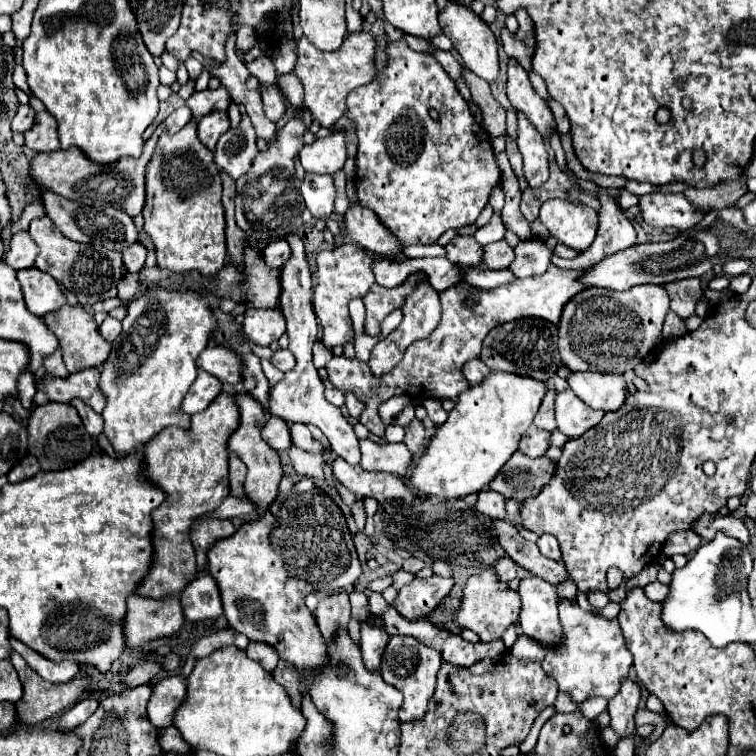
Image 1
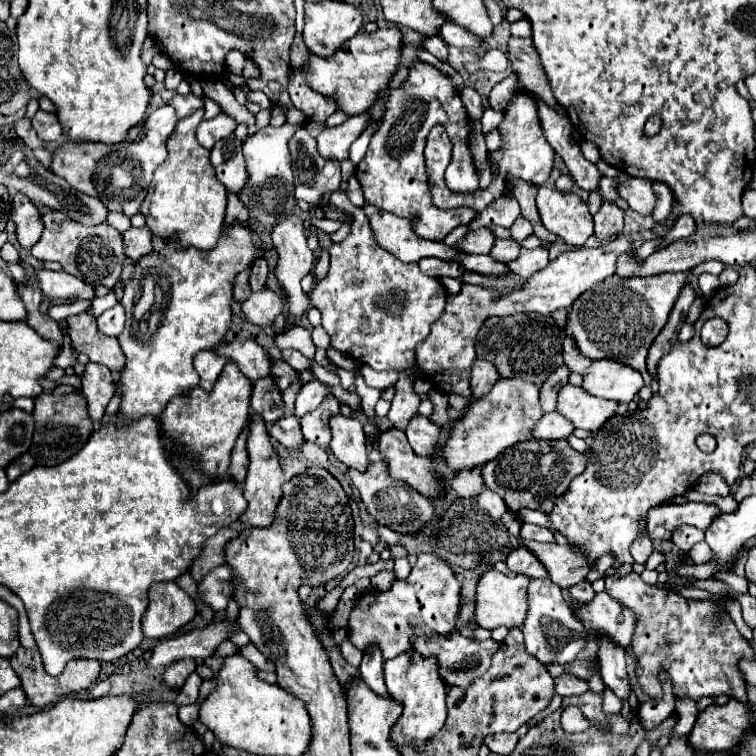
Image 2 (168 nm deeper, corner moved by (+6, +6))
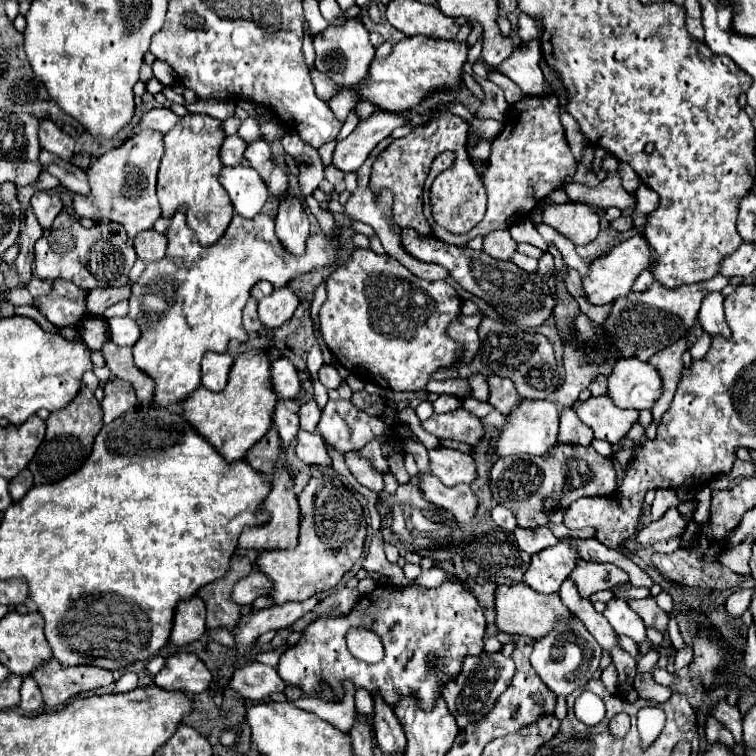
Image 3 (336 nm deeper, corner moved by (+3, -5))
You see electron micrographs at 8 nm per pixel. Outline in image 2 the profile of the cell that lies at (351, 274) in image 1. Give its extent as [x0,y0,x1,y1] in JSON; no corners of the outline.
[311,191,447,431]

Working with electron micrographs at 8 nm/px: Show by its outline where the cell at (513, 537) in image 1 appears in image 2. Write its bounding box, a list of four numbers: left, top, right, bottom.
[519,539,591,589]

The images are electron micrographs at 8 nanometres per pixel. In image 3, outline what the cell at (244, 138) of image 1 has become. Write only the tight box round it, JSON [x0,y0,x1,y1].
[220,164,270,218]

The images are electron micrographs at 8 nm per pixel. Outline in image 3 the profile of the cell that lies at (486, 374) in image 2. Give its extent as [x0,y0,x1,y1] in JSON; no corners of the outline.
[486,376,520,414]

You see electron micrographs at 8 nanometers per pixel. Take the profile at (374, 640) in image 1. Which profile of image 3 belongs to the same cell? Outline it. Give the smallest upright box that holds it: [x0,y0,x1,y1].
[374,696,406,754]

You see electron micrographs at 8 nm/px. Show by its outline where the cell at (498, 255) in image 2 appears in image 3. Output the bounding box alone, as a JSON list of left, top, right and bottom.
[512,254,538,272]

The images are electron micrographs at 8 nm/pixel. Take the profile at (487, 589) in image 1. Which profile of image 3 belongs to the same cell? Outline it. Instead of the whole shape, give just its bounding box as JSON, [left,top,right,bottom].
[496,584,572,638]

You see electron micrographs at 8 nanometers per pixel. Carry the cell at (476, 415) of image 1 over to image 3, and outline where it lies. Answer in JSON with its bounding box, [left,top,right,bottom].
[494,400,558,456]

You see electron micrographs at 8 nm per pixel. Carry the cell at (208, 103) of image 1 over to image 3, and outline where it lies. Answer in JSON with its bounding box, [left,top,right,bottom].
[124,108,178,140]

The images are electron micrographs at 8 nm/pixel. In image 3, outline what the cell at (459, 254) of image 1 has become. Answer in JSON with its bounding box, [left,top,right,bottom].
[484,230,516,260]

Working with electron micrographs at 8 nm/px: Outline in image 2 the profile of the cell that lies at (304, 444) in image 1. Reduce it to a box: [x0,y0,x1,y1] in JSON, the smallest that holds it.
[301,395,339,447]

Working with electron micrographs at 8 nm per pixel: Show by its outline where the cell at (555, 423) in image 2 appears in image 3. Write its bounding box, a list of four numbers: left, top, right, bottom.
[558,408,594,446]

